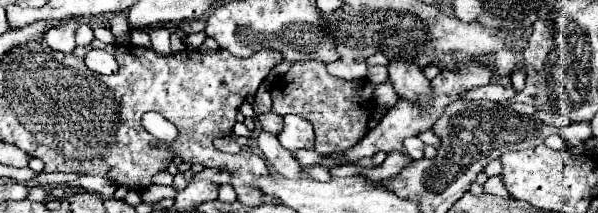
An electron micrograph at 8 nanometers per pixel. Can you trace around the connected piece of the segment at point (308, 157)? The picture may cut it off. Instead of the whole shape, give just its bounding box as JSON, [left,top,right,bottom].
[293,150,325,164]

